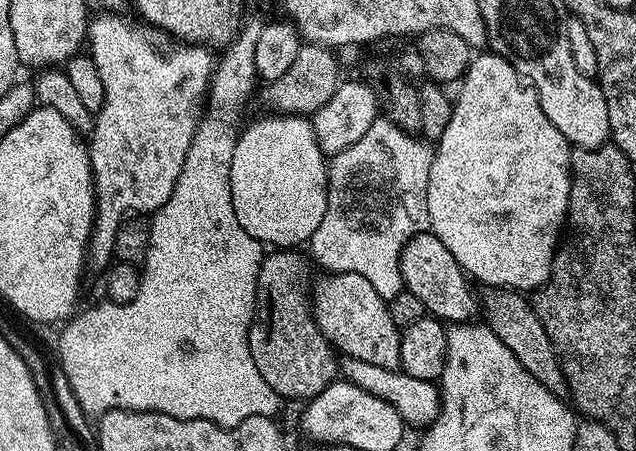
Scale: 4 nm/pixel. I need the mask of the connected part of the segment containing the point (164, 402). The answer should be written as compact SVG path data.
M247 19L232 44L223 51L225 52L224 56L221 60L219 57L218 63L213 69L209 95L206 100L206 111L203 113L194 138L190 142L190 150L186 150L186 162L182 162L182 174L178 174L178 182L174 186L170 198L151 217L148 226L148 253L142 261L138 298L134 298L129 304L103 302L104 304L96 304L93 308L86 309L85 312L83 310L77 311L59 329L59 331L61 330L60 368L64 371L69 386L72 387L73 398L80 403L80 408L84 412L96 412L95 414L113 412L114 410L161 412L162 414L170 414L179 420L209 420L222 425L223 428L233 428L246 422L246 418L275 417L280 404L282 405L282 397L268 385L266 378L262 378L262 374L258 374L258 366L254 366L254 358L250 354L250 346L248 345L248 327L252 324L252 313L256 310L258 270L261 262L264 261L266 248L259 240L250 238L250 234L246 234L246 230L242 230L242 226L238 226L238 218L234 214L234 202L230 194L230 162L242 126L239 112L249 98L255 84L258 84L257 67L254 65L255 43L258 42L264 25L262 20L248 21Z

